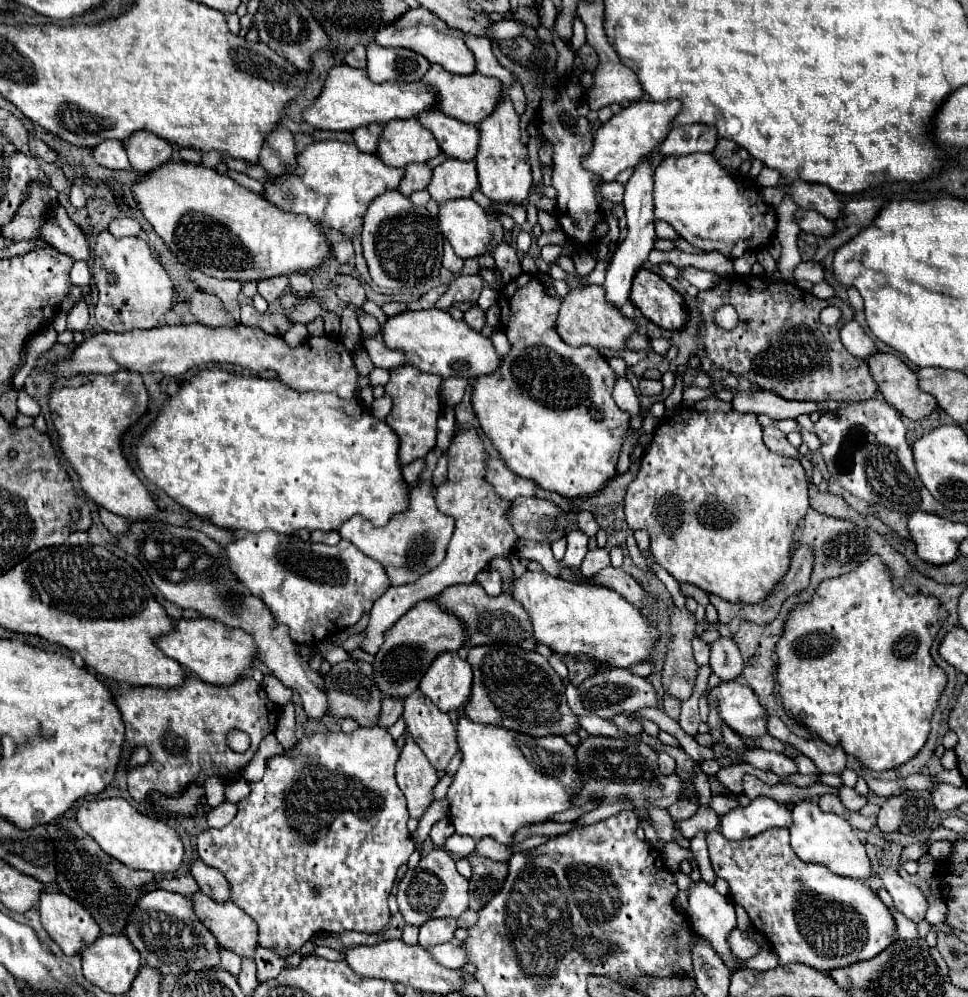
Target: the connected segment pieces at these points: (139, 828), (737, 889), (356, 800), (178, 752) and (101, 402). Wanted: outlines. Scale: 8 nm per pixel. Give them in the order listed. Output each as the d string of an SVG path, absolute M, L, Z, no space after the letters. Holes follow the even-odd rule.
M125 799L85 801L85 805L81 805L81 809L77 811L77 823L81 825L81 829L85 829L85 833L89 833L99 843L99 847L109 857L119 859L123 865L131 869L167 875L175 873L183 863L185 847L179 833L173 827L165 825L163 821L139 813Z
M769 829L769 833L761 833L761 837L741 841L729 841L721 831L711 831L707 833L707 845L717 877L729 881L731 899L745 907L755 929L771 941L775 953L779 955L779 965L805 963L815 969L831 971L867 961L885 951L897 939L897 925L891 909L877 897L877 893L861 881L839 877L825 865L801 861L789 845L787 829Z
M359 727L353 733L339 731L339 733L307 735L293 749L269 759L263 779L257 783L251 783L251 795L239 803L239 813L235 815L235 819L229 825L221 827L221 829L203 831L197 837L197 851L199 851L199 857L203 859L203 863L219 869L227 877L227 881L231 885L231 893L233 893L233 903L239 909L243 909L247 915L251 915L255 919L255 923L259 925L259 945L261 947L275 951L275 955L279 955L279 957L285 957L285 955L297 953L303 943L307 943L313 935L319 935L319 933L343 933L343 931L379 933L389 923L391 913L387 907L387 897L389 897L391 887L397 879L397 869L415 851L413 837L407 829L409 813L407 813L405 797L395 781L395 763L397 763L399 755L401 755L401 749L397 747L395 739L389 735L387 729L381 729L381 727Z
M187 677L181 687L173 689L159 689L159 687L133 687L129 691L121 691L121 695L115 695L115 703L123 715L125 723L125 739L133 745L145 745L149 749L149 761L147 769L135 769L129 773L129 791L133 799L147 803L147 797L151 793L161 793L165 797L171 797L175 793L181 793L187 789L189 783L195 781L199 771L205 771L207 777L223 777L227 783L237 779L241 775L241 769L253 759L253 755L259 749L259 743L263 737L267 737L271 731L275 731L281 707L271 703L265 689L255 683L253 677L241 677L231 687L217 687L209 685L197 677ZM233 729L241 729L251 737L251 747L245 753L235 753L227 745L227 733Z
M119 371L113 375L89 373L59 379L53 385L49 407L59 433L59 447L75 467L83 491L99 507L125 519L155 519L159 511L157 501L133 473L121 445L123 433L135 425L149 407L149 395L141 375L133 371Z

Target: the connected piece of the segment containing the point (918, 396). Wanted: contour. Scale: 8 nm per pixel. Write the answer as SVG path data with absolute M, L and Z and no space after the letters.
M875 353L867 363L879 385L881 397L901 415L909 417L911 421L919 421L937 409L937 399L919 389L917 373L897 355Z

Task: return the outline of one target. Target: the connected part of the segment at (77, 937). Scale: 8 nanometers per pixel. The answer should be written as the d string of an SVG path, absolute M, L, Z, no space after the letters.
M45 891L41 895L39 913L45 931L65 955L79 953L101 935L101 929L97 929L97 923L89 917L89 911L81 909L77 901L59 891Z

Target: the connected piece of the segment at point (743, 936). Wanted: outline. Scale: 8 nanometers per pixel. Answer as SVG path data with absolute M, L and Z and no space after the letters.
M735 929L729 935L729 943L731 943L733 953L737 953L737 957L741 957L743 961L755 957L761 951L761 947L753 939L749 939L749 935L745 931L739 931L739 929Z

